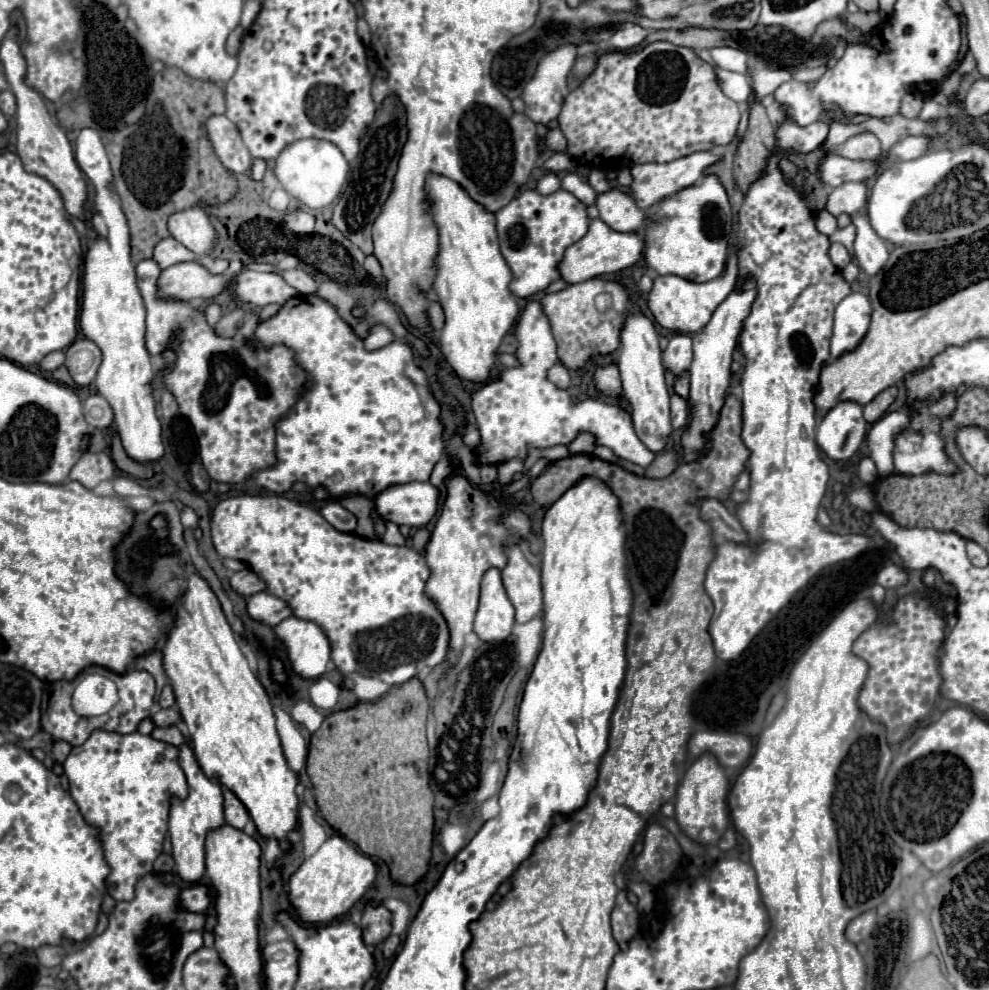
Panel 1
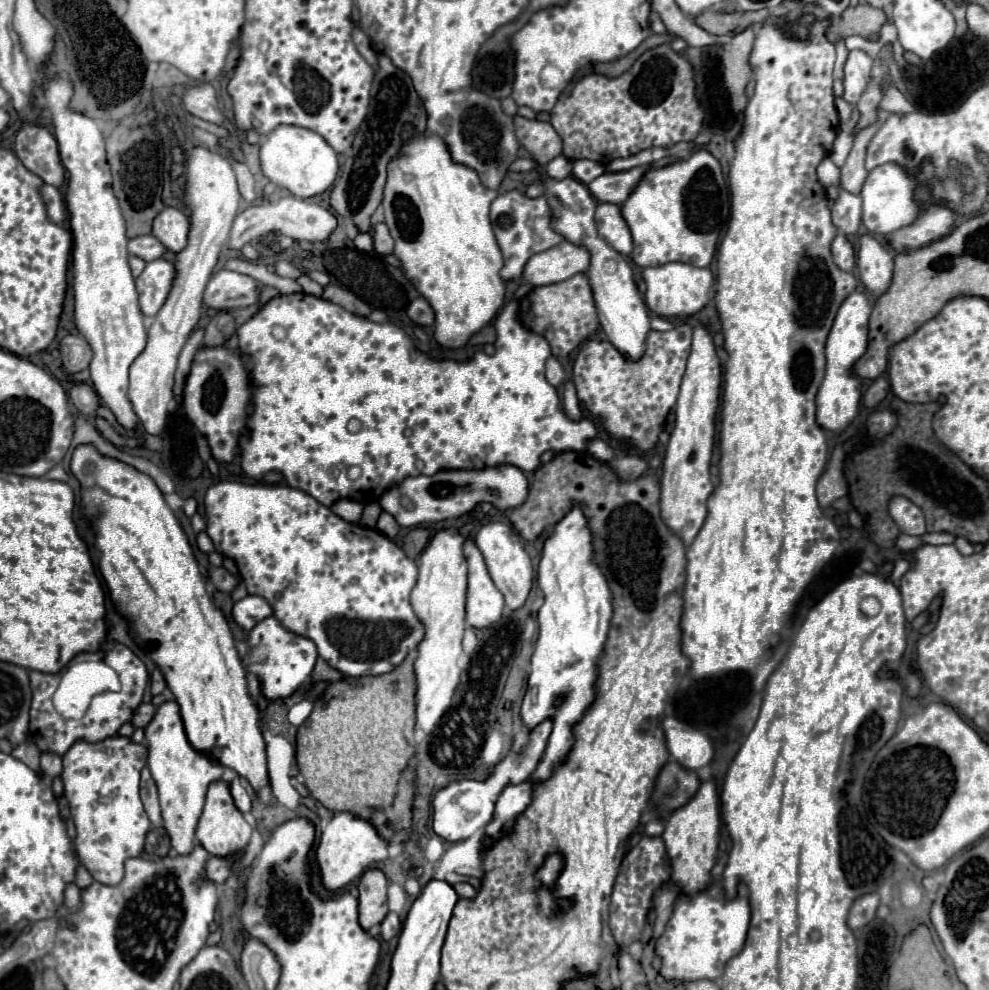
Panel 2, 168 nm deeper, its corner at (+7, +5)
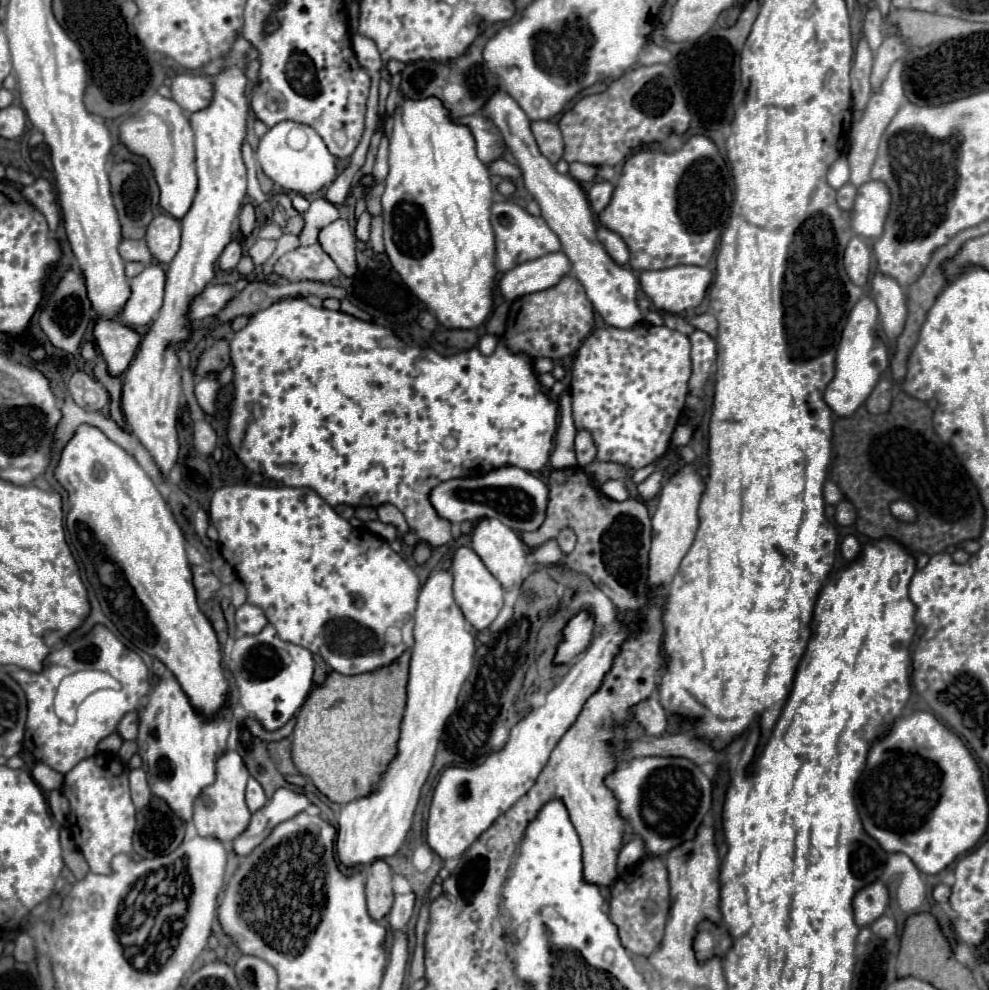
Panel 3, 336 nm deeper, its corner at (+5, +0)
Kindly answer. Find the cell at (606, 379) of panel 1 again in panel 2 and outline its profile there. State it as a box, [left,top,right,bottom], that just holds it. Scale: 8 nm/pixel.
[574,323,692,451]

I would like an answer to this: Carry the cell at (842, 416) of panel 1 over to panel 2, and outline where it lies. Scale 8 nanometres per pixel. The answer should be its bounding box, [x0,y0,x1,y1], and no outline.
[816,291,872,433]

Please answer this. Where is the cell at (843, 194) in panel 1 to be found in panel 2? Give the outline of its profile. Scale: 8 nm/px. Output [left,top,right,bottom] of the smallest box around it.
[840,123,878,195]

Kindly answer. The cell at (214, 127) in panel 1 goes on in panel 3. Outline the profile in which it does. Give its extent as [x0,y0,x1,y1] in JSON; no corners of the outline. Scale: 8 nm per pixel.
[170,72,212,112]

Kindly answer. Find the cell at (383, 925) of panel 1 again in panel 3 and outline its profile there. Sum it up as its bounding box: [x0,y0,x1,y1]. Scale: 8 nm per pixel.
[366,860,392,920]

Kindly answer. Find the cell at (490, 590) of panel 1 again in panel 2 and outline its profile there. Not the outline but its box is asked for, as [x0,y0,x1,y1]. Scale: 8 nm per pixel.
[464,536,504,629]

